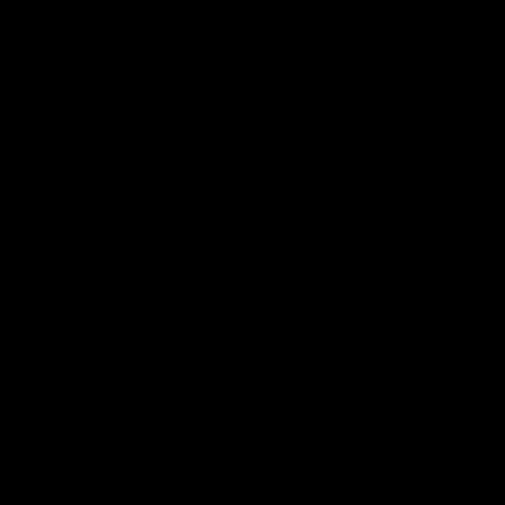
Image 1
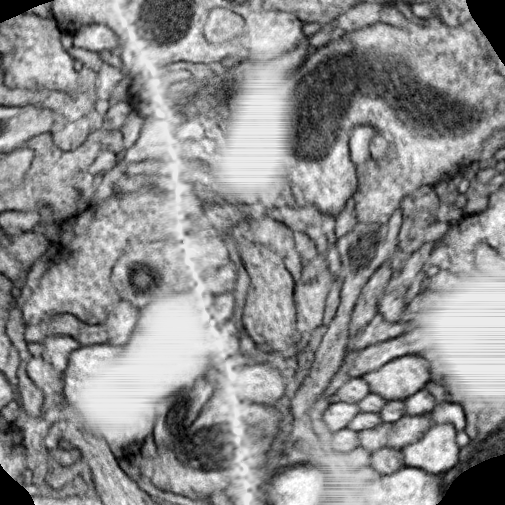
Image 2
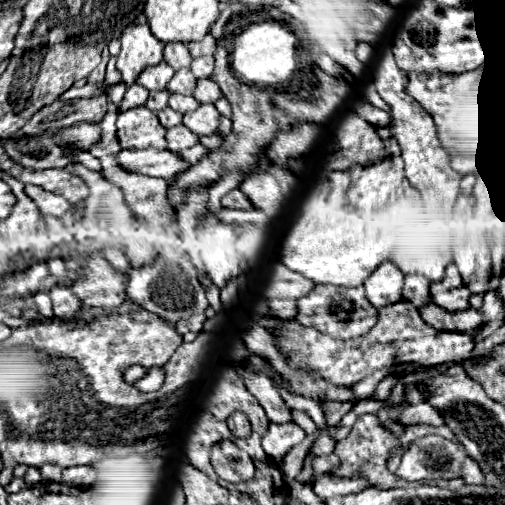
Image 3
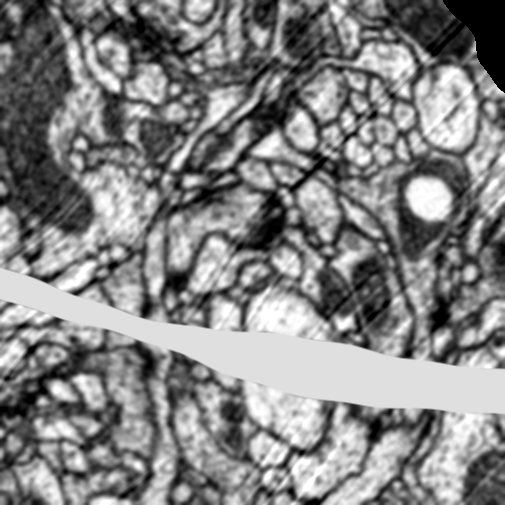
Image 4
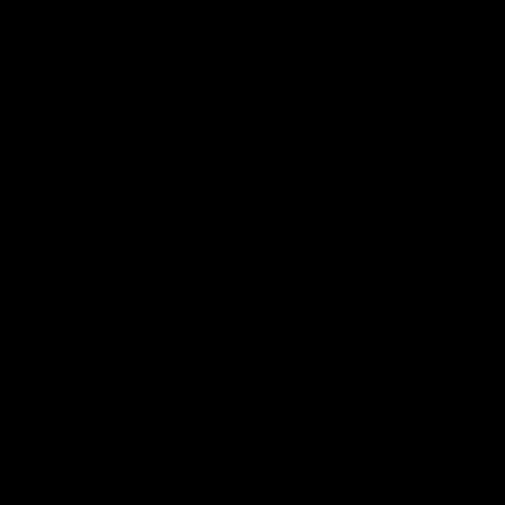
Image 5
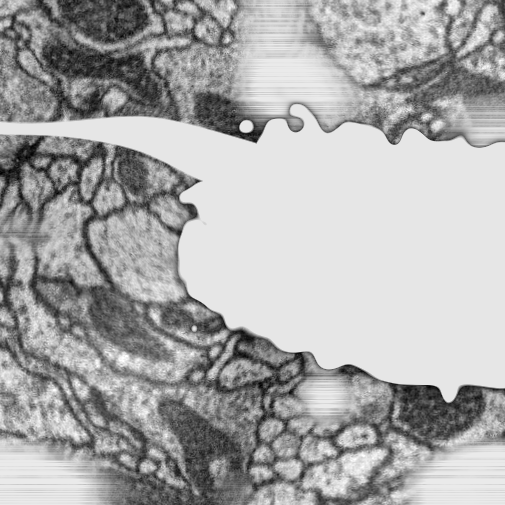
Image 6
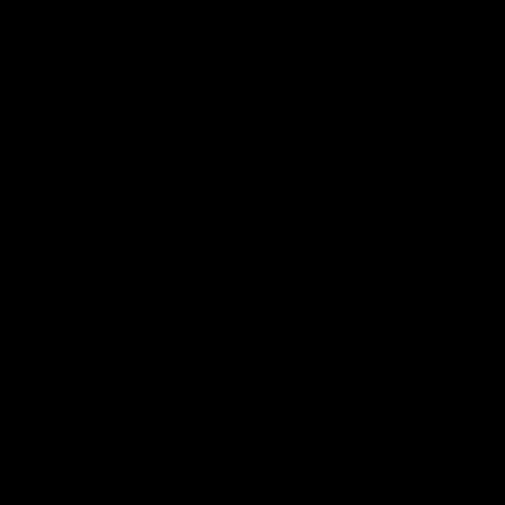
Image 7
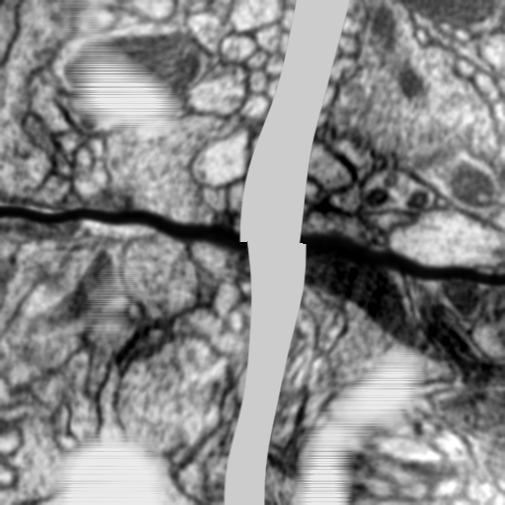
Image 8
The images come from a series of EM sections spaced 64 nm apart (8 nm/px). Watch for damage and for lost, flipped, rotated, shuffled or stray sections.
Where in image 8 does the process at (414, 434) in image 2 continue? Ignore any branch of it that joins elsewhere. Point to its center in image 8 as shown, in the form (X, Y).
(271, 39)

